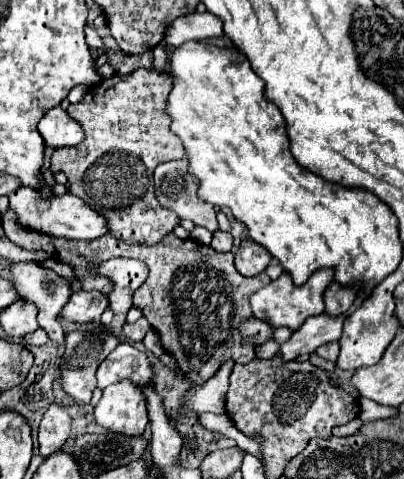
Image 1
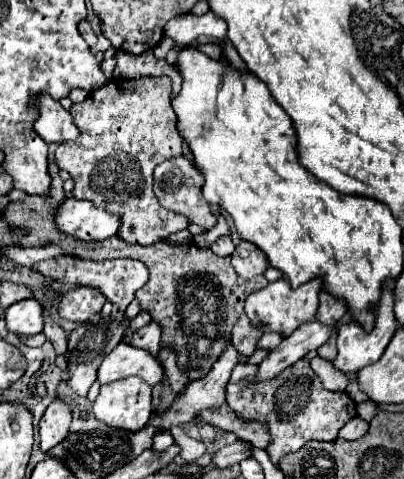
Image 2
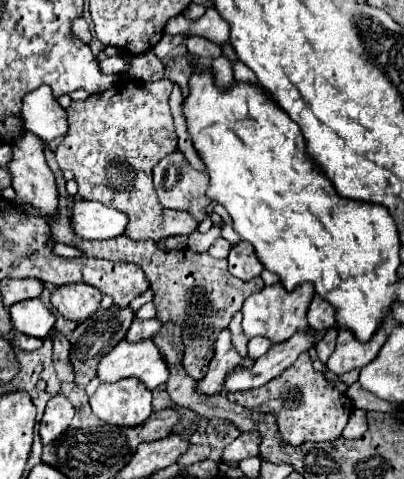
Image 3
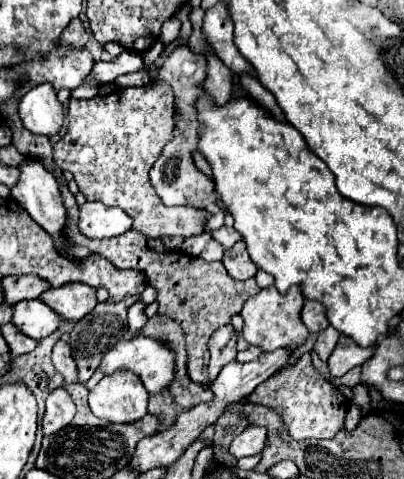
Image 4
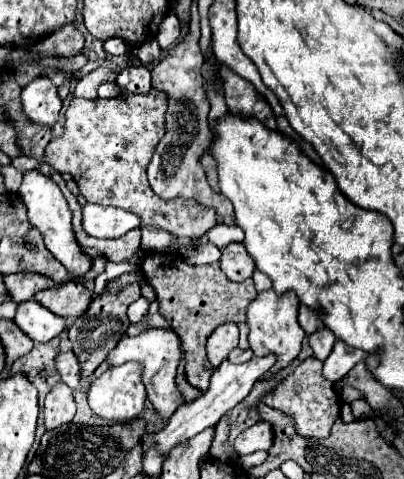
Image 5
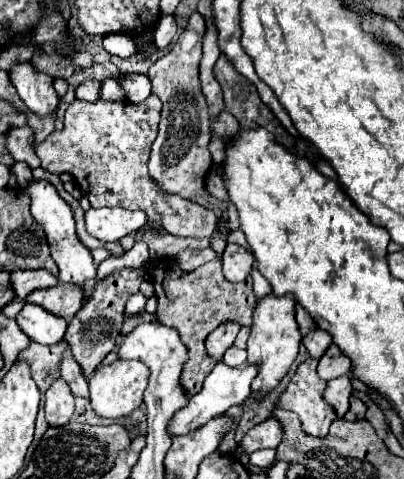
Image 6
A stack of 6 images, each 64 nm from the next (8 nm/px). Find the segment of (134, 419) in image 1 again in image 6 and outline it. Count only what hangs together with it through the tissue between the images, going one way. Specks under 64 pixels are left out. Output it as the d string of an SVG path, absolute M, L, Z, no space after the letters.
M114 360L112 364L98 366L88 378L90 402L98 416L102 418L122 418L142 404L142 394L148 386L148 366L140 360Z

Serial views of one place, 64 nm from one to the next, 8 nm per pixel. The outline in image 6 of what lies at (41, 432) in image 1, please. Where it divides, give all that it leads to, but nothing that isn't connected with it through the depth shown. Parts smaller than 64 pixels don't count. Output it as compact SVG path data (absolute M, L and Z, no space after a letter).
M58 378L46 390L46 420L50 426L64 426L74 414L74 396L68 384Z

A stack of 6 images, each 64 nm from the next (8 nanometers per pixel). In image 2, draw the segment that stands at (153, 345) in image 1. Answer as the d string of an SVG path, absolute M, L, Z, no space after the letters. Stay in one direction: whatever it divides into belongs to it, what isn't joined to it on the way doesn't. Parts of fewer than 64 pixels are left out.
M150 322L150 324L142 326L140 330L132 332L132 340L130 340L130 344L134 344L134 346L142 346L142 348L152 350L152 352L158 354L158 350L160 350L160 348L158 348L158 346L160 346L160 334L162 334L160 324L158 324L158 322Z

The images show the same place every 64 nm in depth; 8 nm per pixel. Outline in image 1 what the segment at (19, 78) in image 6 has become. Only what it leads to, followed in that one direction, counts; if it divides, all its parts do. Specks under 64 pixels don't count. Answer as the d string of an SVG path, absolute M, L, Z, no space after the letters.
M60 106L50 108L42 120L38 122L38 132L44 138L46 146L50 148L64 148L64 146L76 146L84 140L82 126L68 116L66 110Z

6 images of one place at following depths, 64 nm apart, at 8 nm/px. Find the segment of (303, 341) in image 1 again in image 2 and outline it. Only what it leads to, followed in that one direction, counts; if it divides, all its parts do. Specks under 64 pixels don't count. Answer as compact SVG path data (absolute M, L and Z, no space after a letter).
M316 320L302 324L258 364L258 372L254 378L250 378L250 382L264 382L278 376L282 370L304 358L310 350L324 344L332 332L336 332L336 326L328 328L324 324L316 324Z

